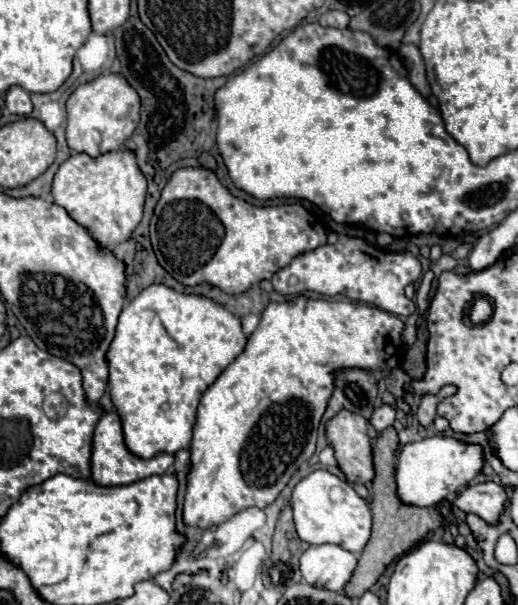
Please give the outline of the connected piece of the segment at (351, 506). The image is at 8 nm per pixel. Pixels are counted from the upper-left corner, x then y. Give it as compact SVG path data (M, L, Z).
M315 470L297 482L291 496L293 520L297 536L307 544L337 544L353 554L361 552L371 536L371 512L367 502L349 486L327 470Z

